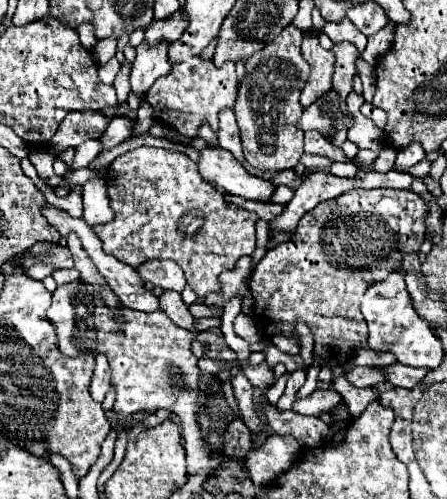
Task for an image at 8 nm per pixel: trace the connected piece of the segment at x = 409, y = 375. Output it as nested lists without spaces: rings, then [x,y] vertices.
[[[399,362],[387,366],[387,380],[393,386],[413,388],[425,374],[427,374],[427,368],[411,368],[411,366],[405,366],[405,364],[399,364]]]

